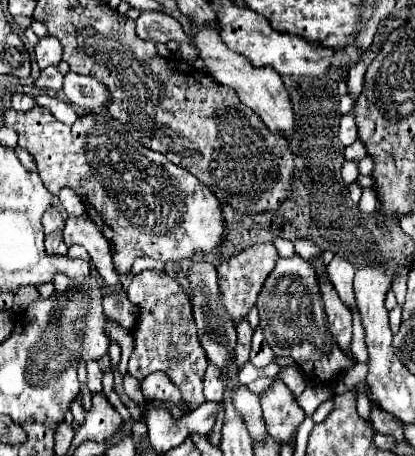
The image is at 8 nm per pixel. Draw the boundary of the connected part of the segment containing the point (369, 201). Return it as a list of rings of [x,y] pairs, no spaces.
[[[364,189],[362,191],[362,199],[360,199],[360,211],[362,213],[372,213],[376,211],[376,205],[378,205],[378,197],[376,197],[376,191],[374,189]]]

